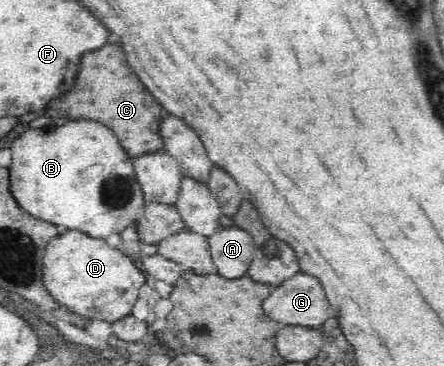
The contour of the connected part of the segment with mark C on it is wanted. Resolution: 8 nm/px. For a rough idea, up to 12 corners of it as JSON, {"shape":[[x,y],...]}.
{"shape":[[121,44],[87,52],[47,116],[105,120],[132,158],[164,150],[161,108]]}

